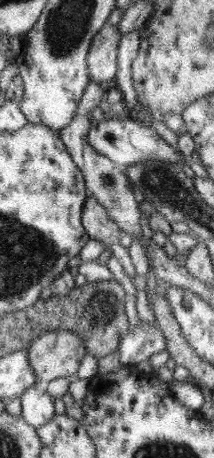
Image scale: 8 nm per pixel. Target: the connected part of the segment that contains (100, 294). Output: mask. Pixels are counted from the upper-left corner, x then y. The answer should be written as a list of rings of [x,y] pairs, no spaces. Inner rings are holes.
[[[89,279],[84,286],[76,286],[67,295],[53,294],[47,300],[39,300],[29,308],[31,322],[51,322],[43,324],[47,328],[59,328],[59,331],[67,330],[76,333],[83,341],[86,354],[94,355],[96,359],[108,357],[118,349],[121,339],[129,330],[129,322],[125,310],[125,290],[116,279],[107,279],[97,282]],[[39,316],[39,318],[37,318]]]

